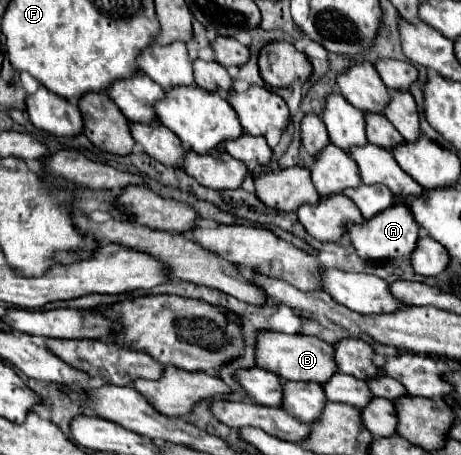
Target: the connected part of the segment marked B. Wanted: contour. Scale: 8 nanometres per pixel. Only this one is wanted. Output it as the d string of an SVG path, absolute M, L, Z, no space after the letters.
M260 331L256 359L258 359L258 367L278 373L284 381L326 383L332 375L338 373L338 365L334 361L334 347L310 335L286 335L286 333Z

